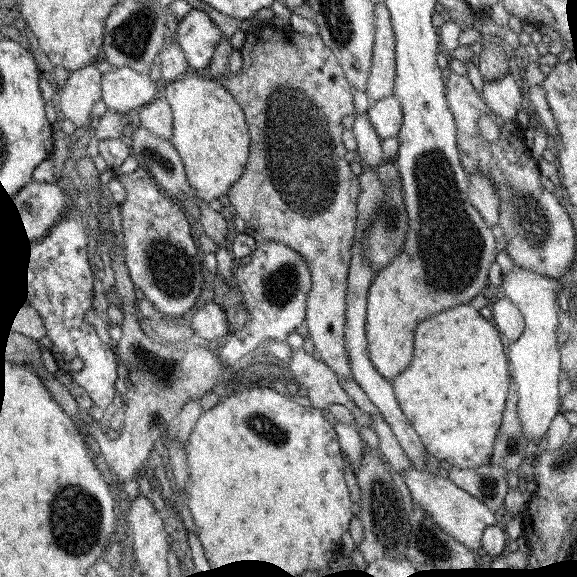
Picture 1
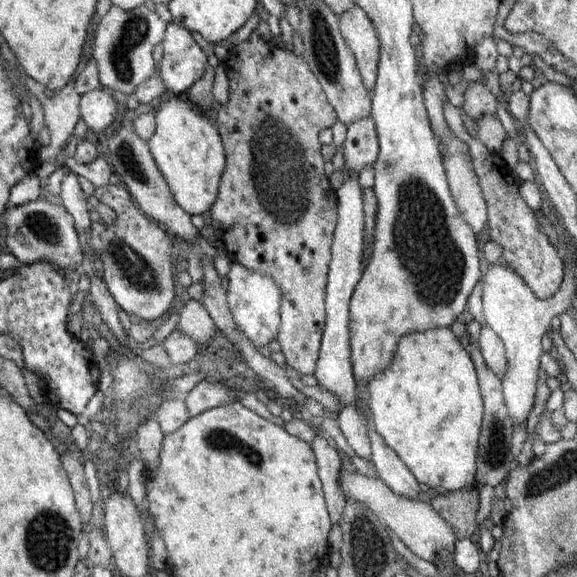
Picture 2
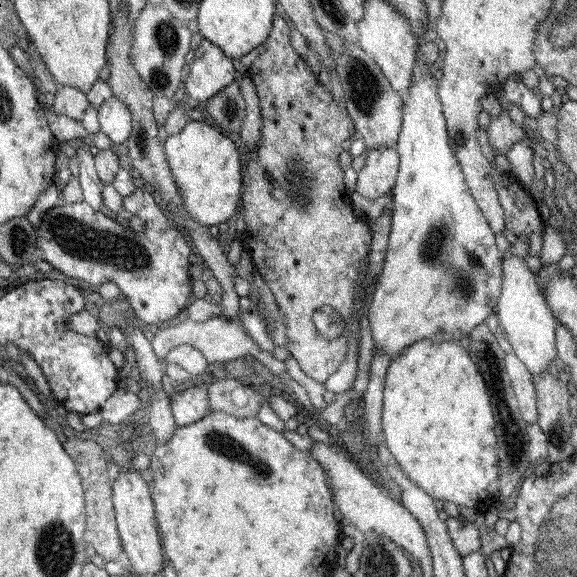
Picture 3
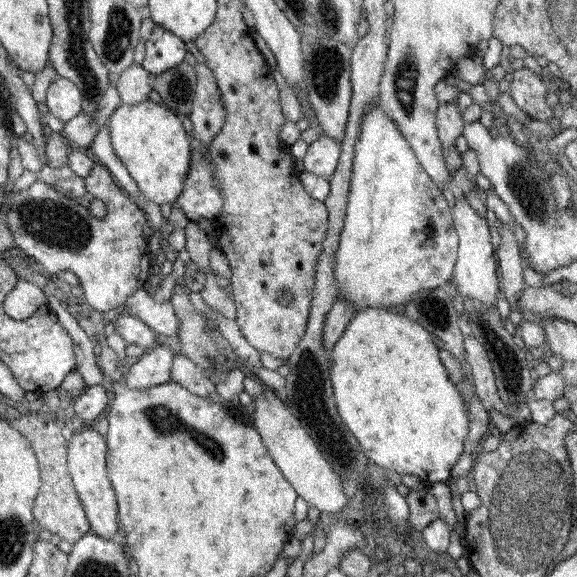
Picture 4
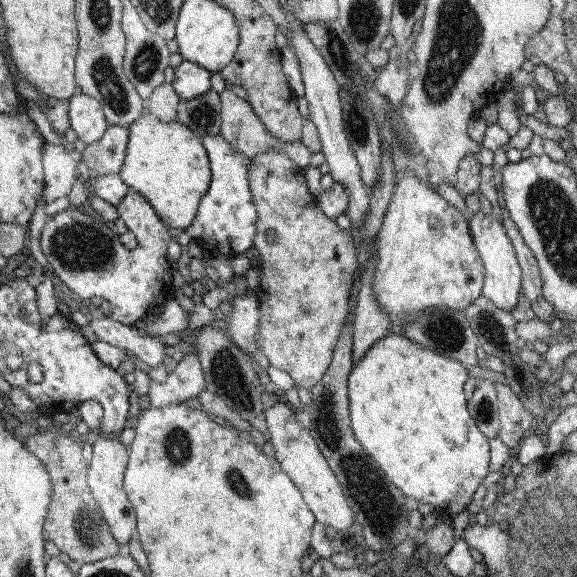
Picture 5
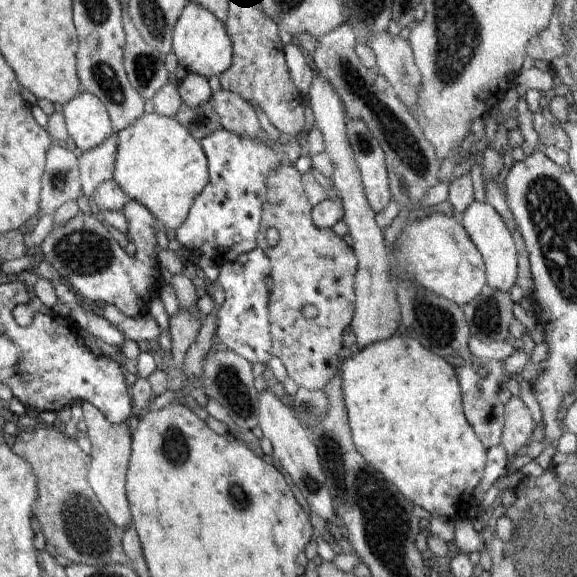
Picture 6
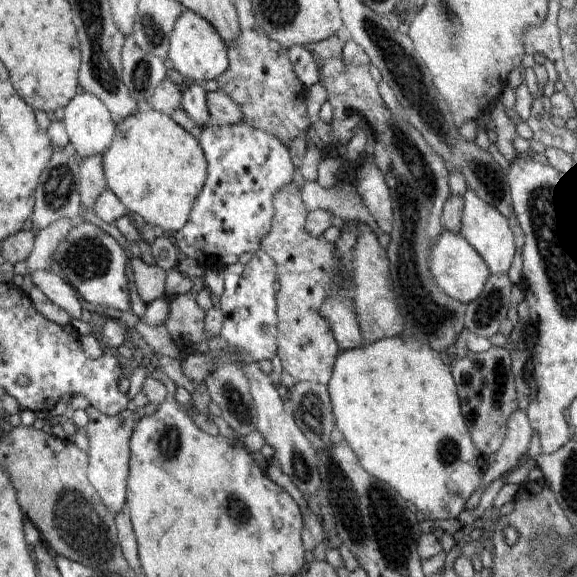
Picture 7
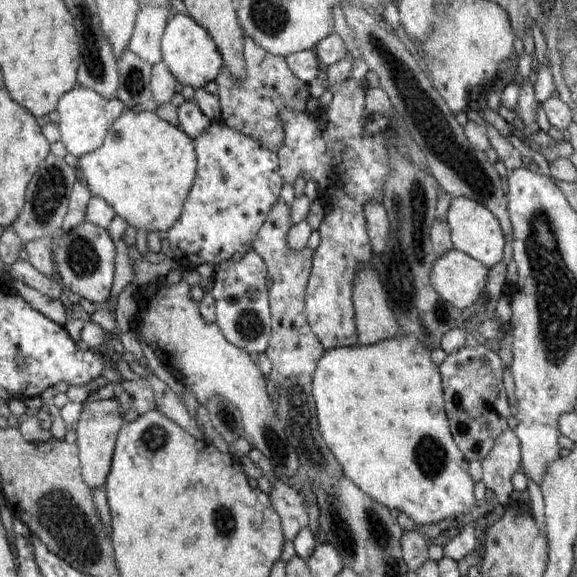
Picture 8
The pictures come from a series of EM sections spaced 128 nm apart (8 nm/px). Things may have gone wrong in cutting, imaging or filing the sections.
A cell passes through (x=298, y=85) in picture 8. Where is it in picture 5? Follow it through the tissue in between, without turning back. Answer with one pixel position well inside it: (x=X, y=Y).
(x=257, y=67)

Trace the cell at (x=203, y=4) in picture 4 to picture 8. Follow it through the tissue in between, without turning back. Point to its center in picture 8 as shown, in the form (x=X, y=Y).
(x=190, y=54)

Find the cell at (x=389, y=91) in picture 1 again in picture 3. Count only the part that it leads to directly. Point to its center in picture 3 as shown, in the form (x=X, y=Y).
(x=385, y=34)

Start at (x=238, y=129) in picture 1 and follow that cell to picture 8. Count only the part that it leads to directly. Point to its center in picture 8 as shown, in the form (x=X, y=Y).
(x=144, y=170)

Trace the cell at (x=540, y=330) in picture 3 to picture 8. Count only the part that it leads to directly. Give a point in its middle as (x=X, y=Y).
(x=474, y=230)

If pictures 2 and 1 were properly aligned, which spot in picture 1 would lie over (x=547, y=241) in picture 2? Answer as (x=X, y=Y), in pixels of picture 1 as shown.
(x=566, y=222)

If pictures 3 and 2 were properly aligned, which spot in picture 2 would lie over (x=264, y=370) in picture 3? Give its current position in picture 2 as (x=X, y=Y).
(x=248, y=362)

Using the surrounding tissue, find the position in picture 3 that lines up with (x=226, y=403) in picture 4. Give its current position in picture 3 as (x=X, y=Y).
(x=269, y=430)

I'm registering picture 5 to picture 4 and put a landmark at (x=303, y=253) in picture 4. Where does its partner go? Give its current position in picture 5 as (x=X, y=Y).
(x=327, y=277)

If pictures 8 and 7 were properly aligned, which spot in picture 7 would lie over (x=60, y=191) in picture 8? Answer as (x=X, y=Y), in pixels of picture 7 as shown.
(x=67, y=196)

